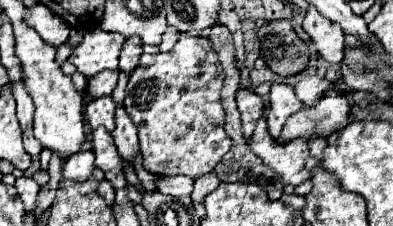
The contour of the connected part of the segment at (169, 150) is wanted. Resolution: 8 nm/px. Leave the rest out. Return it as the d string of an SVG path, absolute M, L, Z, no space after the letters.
M182 33L172 51L158 55L144 53L140 57L140 65L130 75L126 87L124 109L132 119L132 123L136 123L138 127L140 151L144 159L142 165L146 171L154 175L188 175L192 179L214 171L216 163L232 147L232 141L224 131L226 113L220 103L222 85L224 85L224 69L208 39L190 37L188 33Z

